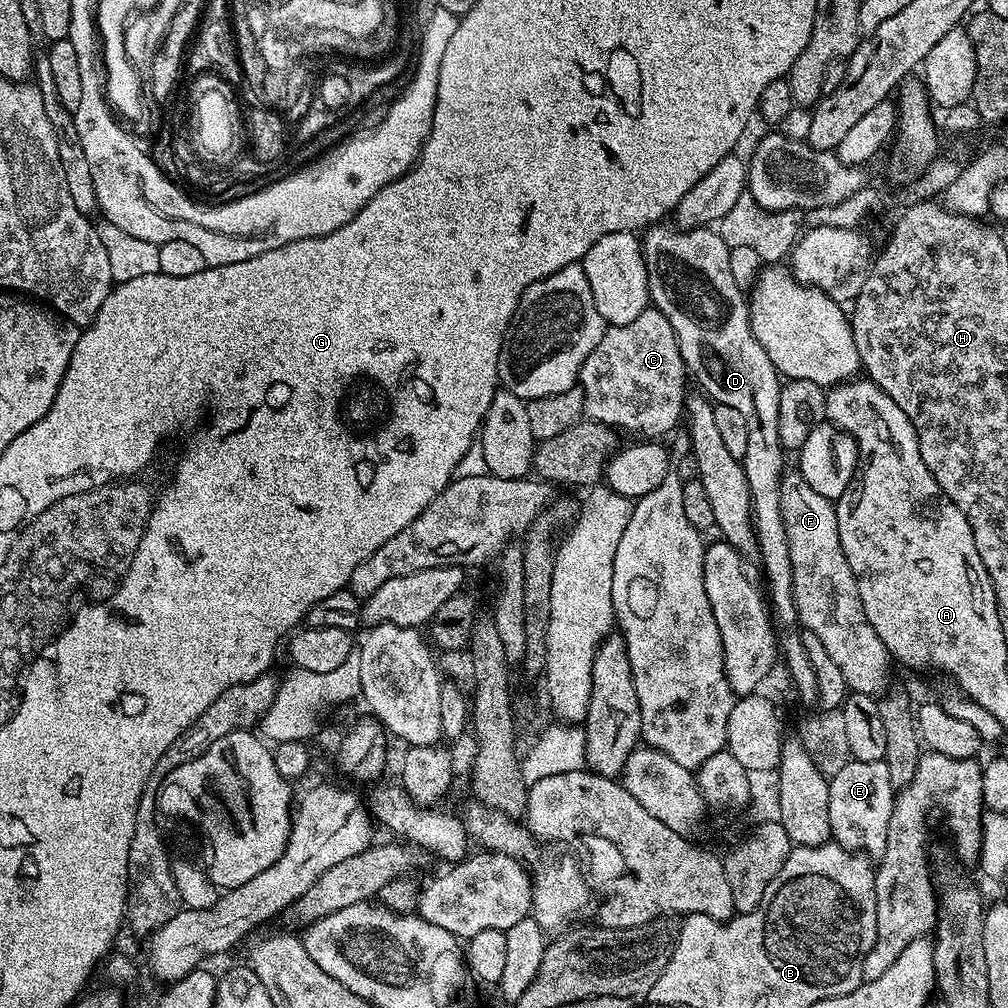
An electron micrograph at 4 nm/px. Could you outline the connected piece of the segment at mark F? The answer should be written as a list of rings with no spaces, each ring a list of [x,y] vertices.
[[[792,470],[780,482],[780,502],[782,518],[786,526],[786,538],[790,546],[790,566],[794,576],[794,606],[798,610],[800,624],[807,631],[818,634],[822,646],[830,654],[830,659],[842,670],[842,678],[846,678],[849,690],[858,694],[876,698],[888,689],[888,664],[890,657],[882,638],[870,626],[866,614],[862,610],[862,594],[858,594],[858,582],[854,578],[854,570],[850,570],[850,562],[846,562],[846,554],[838,538],[838,518],[836,505],[831,500],[822,498],[818,490],[810,487],[810,482],[800,476],[799,471]]]

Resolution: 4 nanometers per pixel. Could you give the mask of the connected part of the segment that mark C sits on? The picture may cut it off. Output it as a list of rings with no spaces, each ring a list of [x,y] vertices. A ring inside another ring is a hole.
[[[654,306],[644,308],[632,322],[624,326],[609,325],[602,341],[591,351],[580,371],[579,387],[583,390],[584,413],[587,419],[608,427],[641,432],[641,437],[656,438],[671,433],[682,420],[684,398],[688,393],[688,371],[680,352],[677,336],[669,319]]]

